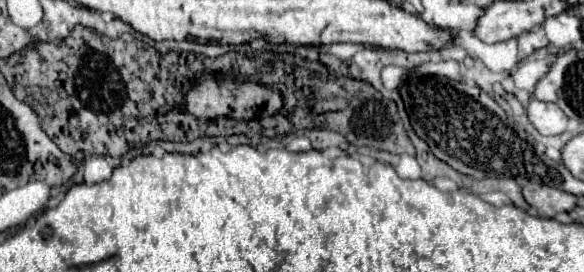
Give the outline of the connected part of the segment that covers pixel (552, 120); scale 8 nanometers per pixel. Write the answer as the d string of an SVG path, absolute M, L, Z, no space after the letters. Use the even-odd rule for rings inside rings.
M532 99L528 105L528 119L542 135L560 135L566 131L568 117L556 103Z

